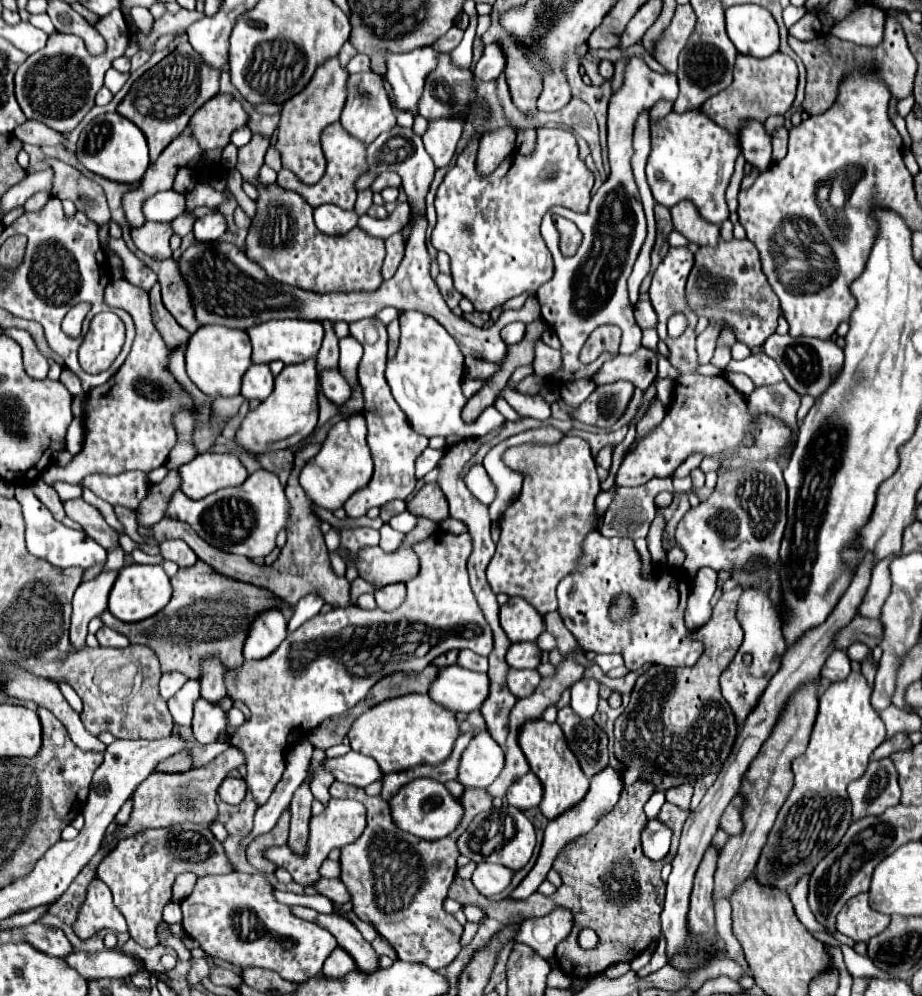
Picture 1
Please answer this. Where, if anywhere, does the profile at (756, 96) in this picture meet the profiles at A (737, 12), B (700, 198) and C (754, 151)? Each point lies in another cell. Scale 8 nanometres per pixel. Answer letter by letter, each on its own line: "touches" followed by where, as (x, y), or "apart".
A: touches (757, 56)
B: touches (717, 124)
C: touches (746, 121)

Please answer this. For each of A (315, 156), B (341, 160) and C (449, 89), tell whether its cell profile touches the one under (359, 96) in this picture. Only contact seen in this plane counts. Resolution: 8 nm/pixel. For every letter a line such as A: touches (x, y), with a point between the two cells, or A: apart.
A: touches (345, 97)
B: touches (350, 135)
C: apart

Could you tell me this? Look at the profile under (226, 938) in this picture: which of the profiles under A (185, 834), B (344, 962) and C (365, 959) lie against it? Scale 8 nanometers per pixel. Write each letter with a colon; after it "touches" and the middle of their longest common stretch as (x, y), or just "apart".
A: touches (216, 873)
B: touches (326, 959)
C: touches (316, 924)

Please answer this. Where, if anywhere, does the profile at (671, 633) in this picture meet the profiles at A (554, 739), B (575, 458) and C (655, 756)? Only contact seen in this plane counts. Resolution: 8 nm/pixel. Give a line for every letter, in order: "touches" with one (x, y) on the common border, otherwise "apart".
A: apart
B: touches (573, 570)
C: touches (685, 665)

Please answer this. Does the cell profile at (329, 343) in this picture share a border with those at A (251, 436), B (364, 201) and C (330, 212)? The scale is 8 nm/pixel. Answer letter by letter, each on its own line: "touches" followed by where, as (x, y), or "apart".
A: touches (315, 365)
B: apart
C: apart

